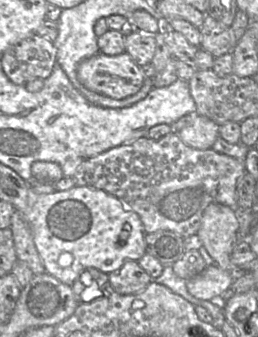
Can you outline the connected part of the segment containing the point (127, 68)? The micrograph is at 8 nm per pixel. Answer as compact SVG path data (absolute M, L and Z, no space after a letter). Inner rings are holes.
M98 52L79 64L77 77L87 89L113 99L134 95L145 80L141 67L126 52L115 56Z

